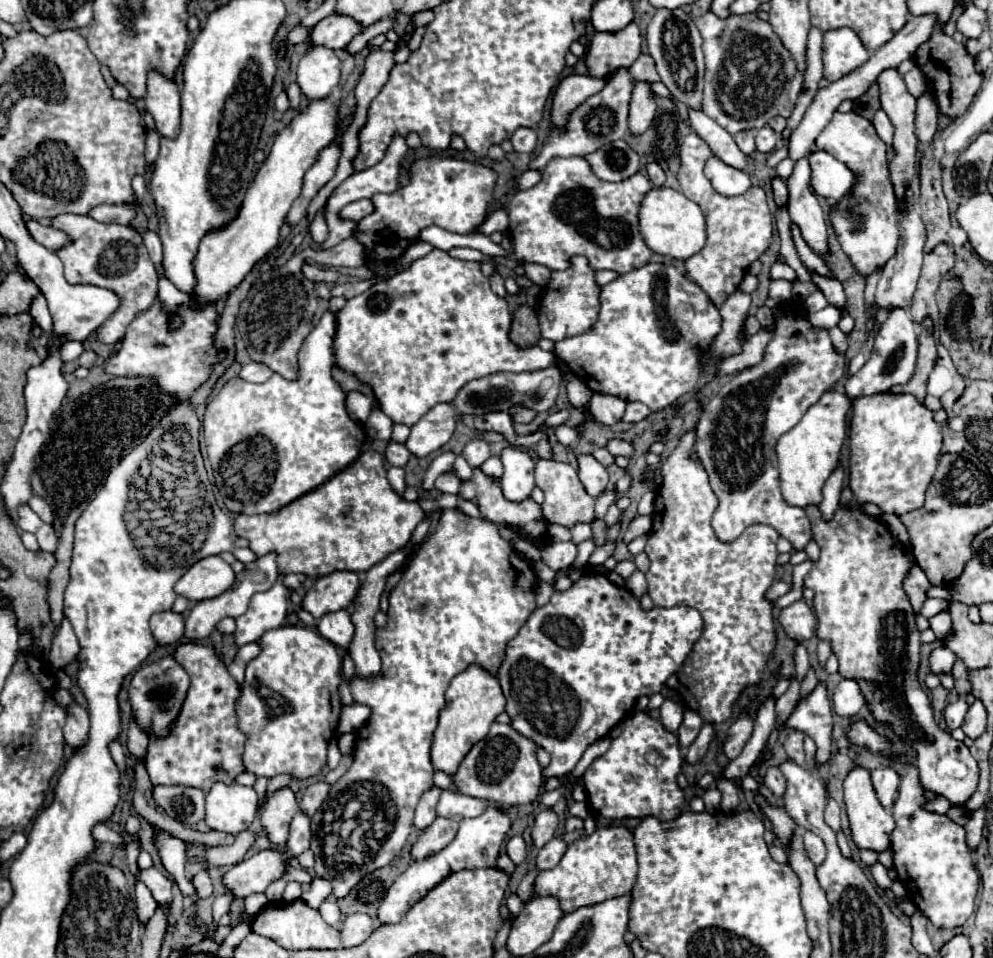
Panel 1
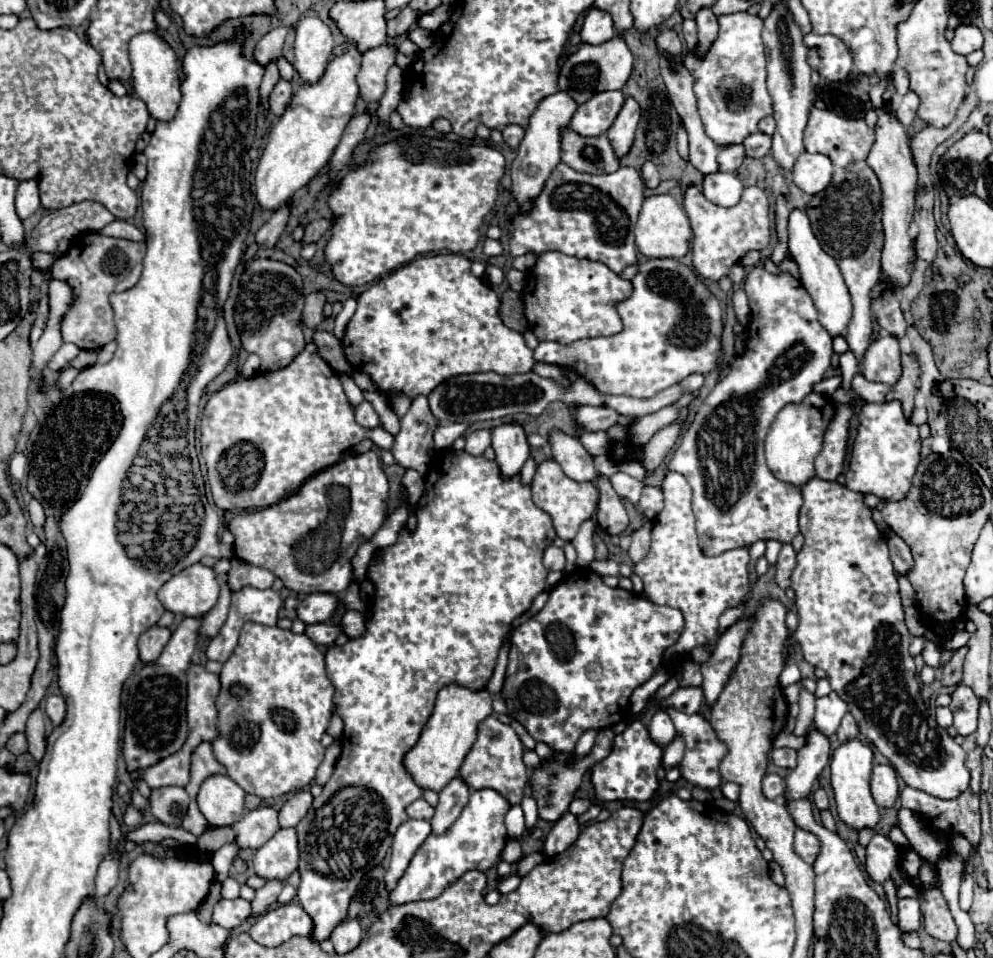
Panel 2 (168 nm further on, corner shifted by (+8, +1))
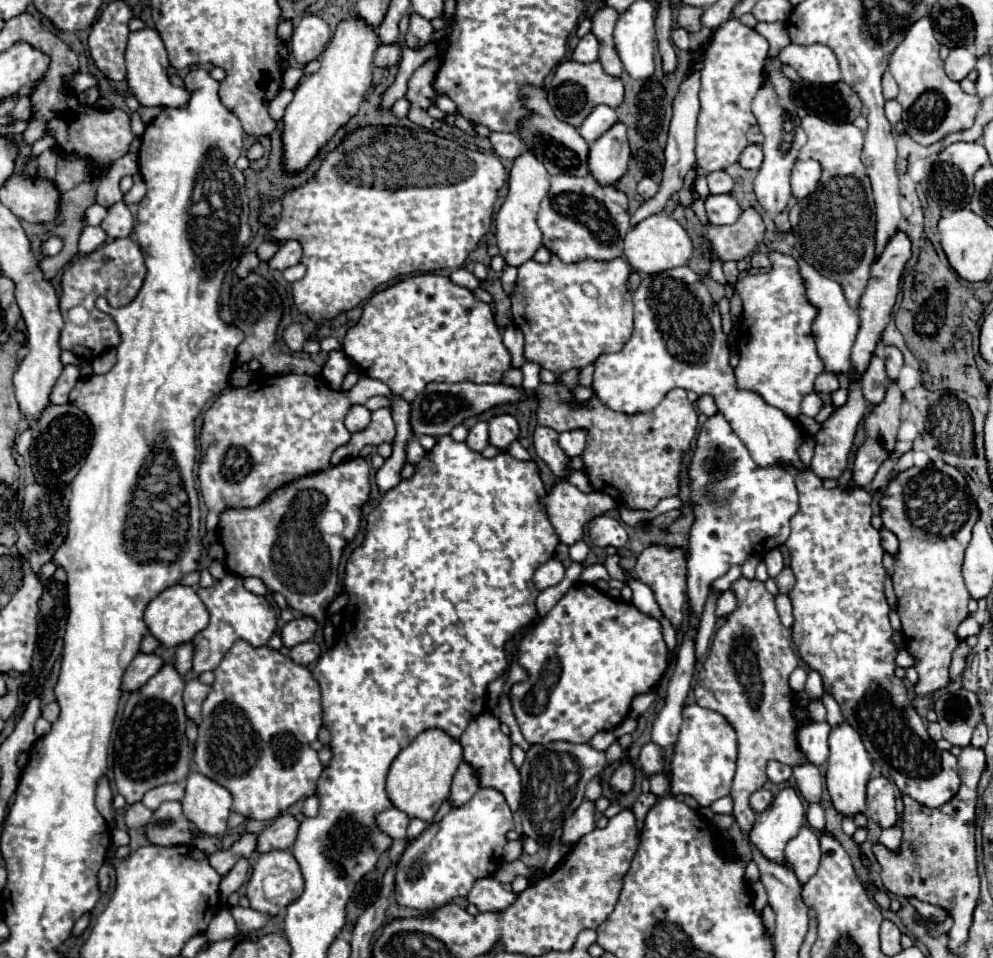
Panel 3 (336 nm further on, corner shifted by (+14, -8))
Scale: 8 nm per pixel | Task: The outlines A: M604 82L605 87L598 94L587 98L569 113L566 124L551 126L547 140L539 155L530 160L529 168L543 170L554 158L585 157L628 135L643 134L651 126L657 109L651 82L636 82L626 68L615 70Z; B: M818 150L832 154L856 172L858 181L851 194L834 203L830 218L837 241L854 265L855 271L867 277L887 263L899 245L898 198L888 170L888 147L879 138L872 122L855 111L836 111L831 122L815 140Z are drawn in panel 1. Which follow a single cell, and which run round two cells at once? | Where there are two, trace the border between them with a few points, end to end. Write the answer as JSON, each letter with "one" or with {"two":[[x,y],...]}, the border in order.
{"A":{"two":[[635,81],[631,90],[627,117],[630,134]]},"B":"one"}

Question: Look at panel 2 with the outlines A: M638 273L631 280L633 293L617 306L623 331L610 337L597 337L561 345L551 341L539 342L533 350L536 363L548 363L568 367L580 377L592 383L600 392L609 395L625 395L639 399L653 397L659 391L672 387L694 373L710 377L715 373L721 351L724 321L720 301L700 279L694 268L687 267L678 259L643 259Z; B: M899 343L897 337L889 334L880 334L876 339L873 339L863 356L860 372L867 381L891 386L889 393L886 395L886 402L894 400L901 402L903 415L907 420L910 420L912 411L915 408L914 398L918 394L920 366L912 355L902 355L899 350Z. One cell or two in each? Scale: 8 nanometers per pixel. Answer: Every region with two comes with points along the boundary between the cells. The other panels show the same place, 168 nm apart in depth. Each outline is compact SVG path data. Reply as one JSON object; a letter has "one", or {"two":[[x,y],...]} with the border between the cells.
{"A":"one","B":{"two":[[902,355],[900,357],[901,373],[892,386]]}}

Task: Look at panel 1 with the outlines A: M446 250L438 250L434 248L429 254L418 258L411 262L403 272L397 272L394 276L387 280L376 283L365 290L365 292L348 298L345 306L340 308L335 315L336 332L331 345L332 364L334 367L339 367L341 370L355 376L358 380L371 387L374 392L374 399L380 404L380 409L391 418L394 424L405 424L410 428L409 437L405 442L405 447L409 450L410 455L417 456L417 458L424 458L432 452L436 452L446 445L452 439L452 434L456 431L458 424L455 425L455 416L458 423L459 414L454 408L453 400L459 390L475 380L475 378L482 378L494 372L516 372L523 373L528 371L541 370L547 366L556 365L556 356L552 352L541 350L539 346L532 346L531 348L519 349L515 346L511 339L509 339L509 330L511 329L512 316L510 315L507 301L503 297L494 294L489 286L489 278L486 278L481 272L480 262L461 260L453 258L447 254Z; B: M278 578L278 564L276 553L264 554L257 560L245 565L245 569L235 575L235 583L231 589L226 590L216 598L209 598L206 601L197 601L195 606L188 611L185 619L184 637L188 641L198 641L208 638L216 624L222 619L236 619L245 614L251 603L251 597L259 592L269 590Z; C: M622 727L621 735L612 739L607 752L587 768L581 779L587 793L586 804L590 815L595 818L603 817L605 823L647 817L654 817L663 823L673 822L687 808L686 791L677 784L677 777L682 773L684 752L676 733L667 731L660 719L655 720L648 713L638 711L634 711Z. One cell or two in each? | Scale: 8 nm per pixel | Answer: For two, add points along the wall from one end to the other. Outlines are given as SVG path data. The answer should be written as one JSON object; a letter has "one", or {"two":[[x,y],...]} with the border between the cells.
{"A":{"two":[[452,404],[450,402],[435,404],[409,427]]},"B":"one","C":"one"}

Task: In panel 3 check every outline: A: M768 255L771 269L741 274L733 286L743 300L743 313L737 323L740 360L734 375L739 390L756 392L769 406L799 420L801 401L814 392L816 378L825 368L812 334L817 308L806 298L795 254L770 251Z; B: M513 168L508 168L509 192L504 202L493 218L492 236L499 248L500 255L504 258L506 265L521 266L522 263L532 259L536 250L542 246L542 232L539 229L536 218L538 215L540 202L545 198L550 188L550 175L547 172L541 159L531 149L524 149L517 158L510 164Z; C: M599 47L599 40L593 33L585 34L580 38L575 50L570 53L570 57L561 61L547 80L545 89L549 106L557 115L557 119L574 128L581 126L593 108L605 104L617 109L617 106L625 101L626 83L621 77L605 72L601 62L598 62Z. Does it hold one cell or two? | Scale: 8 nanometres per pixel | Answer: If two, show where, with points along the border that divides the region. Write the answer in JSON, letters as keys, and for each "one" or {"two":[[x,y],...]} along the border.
{"A":"one","B":"one","C":{"two":[[570,57],[584,63],[597,60]]}}

